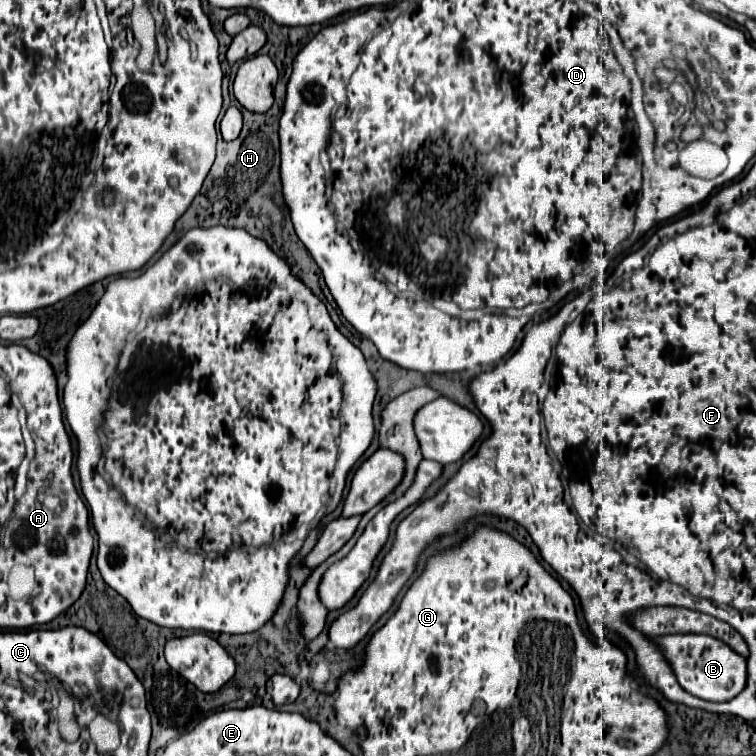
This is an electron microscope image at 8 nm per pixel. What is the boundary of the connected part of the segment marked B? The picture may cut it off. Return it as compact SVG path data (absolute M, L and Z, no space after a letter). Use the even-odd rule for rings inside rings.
M685 633L685 635L663 635L655 637L655 641L663 647L667 661L679 681L679 685L705 701L731 701L737 697L747 685L747 659L735 653L729 645L715 637Z

